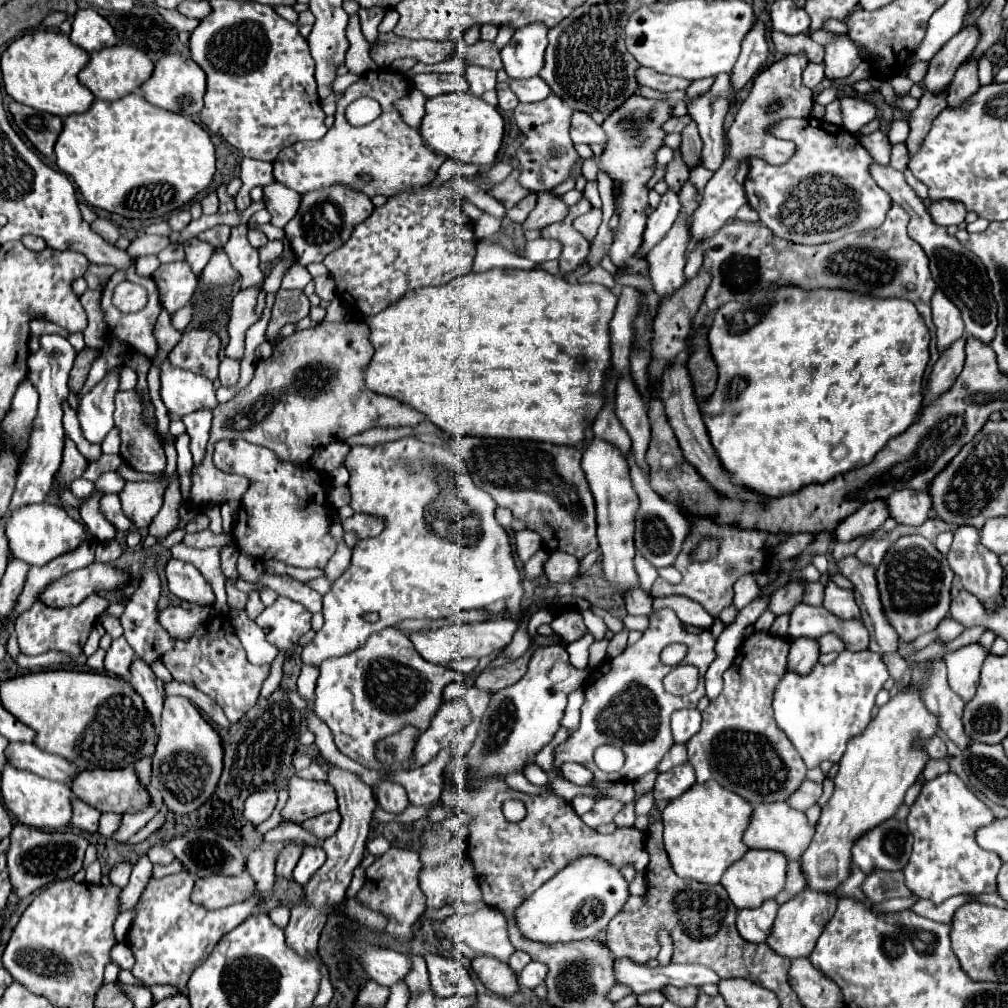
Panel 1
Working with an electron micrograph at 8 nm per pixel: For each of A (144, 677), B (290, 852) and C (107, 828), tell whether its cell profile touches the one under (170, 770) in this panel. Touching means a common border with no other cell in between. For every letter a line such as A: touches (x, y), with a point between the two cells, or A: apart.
A: touches (161, 713)
B: apart
C: apart

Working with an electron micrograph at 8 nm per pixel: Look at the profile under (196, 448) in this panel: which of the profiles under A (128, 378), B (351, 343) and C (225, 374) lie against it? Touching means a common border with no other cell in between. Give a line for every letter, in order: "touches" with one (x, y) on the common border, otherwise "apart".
A: apart
B: touches (207, 442)
C: apart

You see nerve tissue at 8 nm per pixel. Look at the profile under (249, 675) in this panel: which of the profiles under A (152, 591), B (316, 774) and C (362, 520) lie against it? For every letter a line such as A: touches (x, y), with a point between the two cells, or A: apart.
A: touches (171, 650)
B: apart
C: apart

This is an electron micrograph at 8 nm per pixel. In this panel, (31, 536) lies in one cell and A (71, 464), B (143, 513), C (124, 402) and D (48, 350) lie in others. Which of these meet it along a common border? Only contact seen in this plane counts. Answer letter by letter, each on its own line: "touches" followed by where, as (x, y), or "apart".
A: touches (64, 510)
B: apart
C: apart
D: touches (27, 504)

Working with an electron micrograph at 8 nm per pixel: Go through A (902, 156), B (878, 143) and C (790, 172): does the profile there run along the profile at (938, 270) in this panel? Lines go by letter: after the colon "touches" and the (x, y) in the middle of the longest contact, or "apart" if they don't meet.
A: touches (896, 169)
B: touches (881, 165)
C: touches (879, 185)

